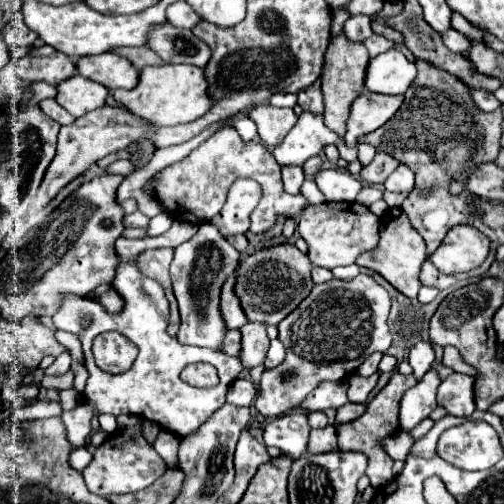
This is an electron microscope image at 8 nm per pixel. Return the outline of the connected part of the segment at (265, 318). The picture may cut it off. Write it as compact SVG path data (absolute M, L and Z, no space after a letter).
M278 245L244 257L236 271L236 295L246 309L248 321L278 325L310 295L314 287L310 271L310 259L302 251L298 251L296 245Z

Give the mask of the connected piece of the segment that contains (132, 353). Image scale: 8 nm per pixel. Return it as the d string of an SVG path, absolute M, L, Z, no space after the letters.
M106 331L94 339L92 353L100 369L118 374L130 369L138 357L138 347L134 347L134 343L130 343L130 339L126 339L122 333Z

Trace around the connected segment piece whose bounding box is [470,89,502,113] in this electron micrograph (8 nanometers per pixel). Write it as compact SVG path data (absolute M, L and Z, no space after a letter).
M470 89L470 95L474 97L474 101L476 101L476 105L482 109L482 111L486 111L486 113L490 113L490 111L496 111L496 109L500 109L502 107L502 103L492 95L492 93L488 93L488 91L478 91L478 89Z

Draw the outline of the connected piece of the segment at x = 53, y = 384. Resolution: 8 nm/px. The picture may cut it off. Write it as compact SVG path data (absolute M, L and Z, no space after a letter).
M68 371L66 375L49 377L49 387L45 387L45 388L67 390L73 388L73 384L74 384L74 373L72 373L72 371Z

